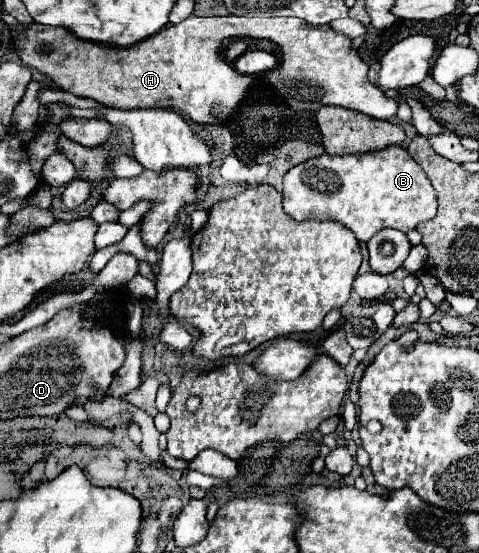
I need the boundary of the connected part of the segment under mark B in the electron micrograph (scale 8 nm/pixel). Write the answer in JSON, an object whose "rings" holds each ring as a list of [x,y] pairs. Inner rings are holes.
{"rings":[[[390,146],[386,150],[364,152],[364,154],[346,154],[346,156],[330,156],[322,154],[318,158],[306,160],[284,174],[284,196],[282,196],[284,212],[296,220],[334,220],[344,224],[354,232],[358,242],[368,242],[376,232],[384,228],[396,228],[402,232],[414,230],[420,222],[432,220],[436,216],[436,192],[424,174],[424,170],[412,160],[412,156],[402,146]]]}

